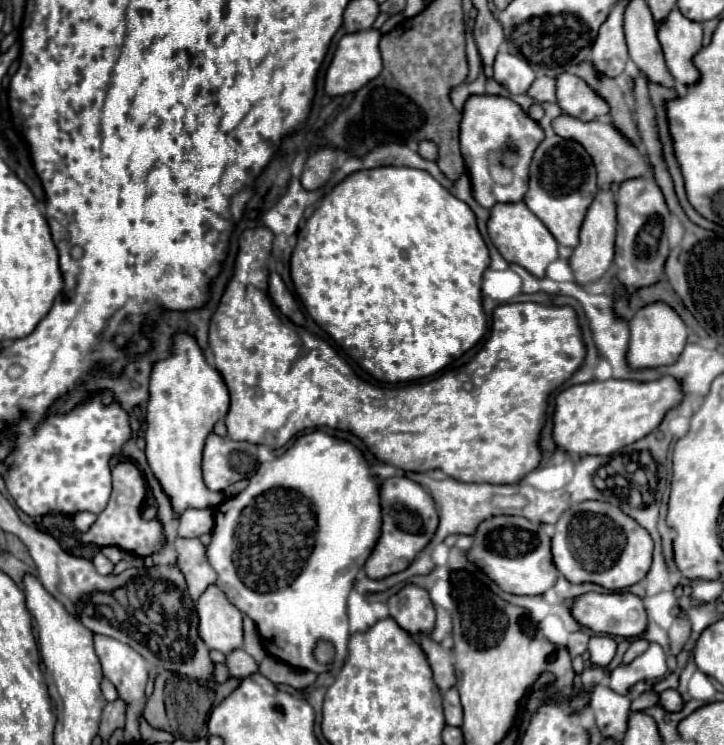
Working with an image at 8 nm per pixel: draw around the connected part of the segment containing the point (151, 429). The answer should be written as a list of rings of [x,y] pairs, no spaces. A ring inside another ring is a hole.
[[[174,333],[170,355],[152,365],[150,399],[146,409],[145,455],[164,493],[170,495],[180,515],[188,507],[206,509],[222,503],[222,493],[212,493],[202,481],[202,449],[214,423],[228,413],[228,387],[222,375],[206,361],[198,341],[188,333]]]

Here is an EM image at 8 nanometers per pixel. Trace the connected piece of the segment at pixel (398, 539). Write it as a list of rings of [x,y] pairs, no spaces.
[[[390,477],[380,483],[380,507],[382,507],[382,533],[370,553],[364,571],[370,579],[382,579],[406,569],[416,555],[430,543],[438,527],[438,511],[434,499],[424,487],[408,477]]]

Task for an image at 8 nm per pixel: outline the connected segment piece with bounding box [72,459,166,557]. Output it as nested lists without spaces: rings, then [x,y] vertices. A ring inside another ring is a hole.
[[[128,459],[116,463],[116,467],[112,469],[112,483],[114,483],[114,491],[112,491],[112,497],[110,497],[106,509],[98,515],[98,519],[92,523],[92,527],[88,531],[76,529],[72,533],[72,537],[82,545],[86,545],[86,543],[94,543],[98,547],[114,545],[114,547],[134,553],[138,557],[150,557],[154,553],[160,553],[164,549],[166,535],[164,535],[164,527],[158,517],[144,519],[144,515],[142,515],[146,483],[144,483],[144,477],[142,477],[142,471],[138,469],[138,465]]]

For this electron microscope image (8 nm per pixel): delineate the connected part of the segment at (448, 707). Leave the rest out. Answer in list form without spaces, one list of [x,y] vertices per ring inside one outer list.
[[[456,687],[442,693],[442,707],[444,707],[446,723],[460,727],[462,725],[462,705],[460,705],[460,697],[458,697]]]

